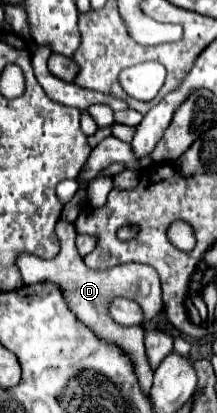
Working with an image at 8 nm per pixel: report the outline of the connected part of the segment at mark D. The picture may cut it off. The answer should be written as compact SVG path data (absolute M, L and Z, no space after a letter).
M59 220L55 227L56 235L59 242L62 242L62 250L56 258L52 260L42 260L38 256L30 256L30 254L22 254L18 258L18 268L22 272L22 280L24 284L36 284L36 282L44 282L44 280L52 280L58 282L60 288L66 292L68 304L72 306L74 314L92 330L96 330L96 334L100 334L100 338L122 346L128 356L132 358L134 366L136 366L136 376L138 382L142 386L142 390L148 394L152 388L152 374L154 370L148 364L148 356L144 354L144 330L142 326L120 326L116 324L110 316L108 316L108 306L112 302L112 298L122 296L122 298L130 298L134 302L140 304L142 312L144 312L144 322L150 322L160 310L162 310L162 288L160 288L160 278L158 272L148 266L148 264L120 264L108 270L92 270L84 264L82 256L76 250L76 228L74 224Z

